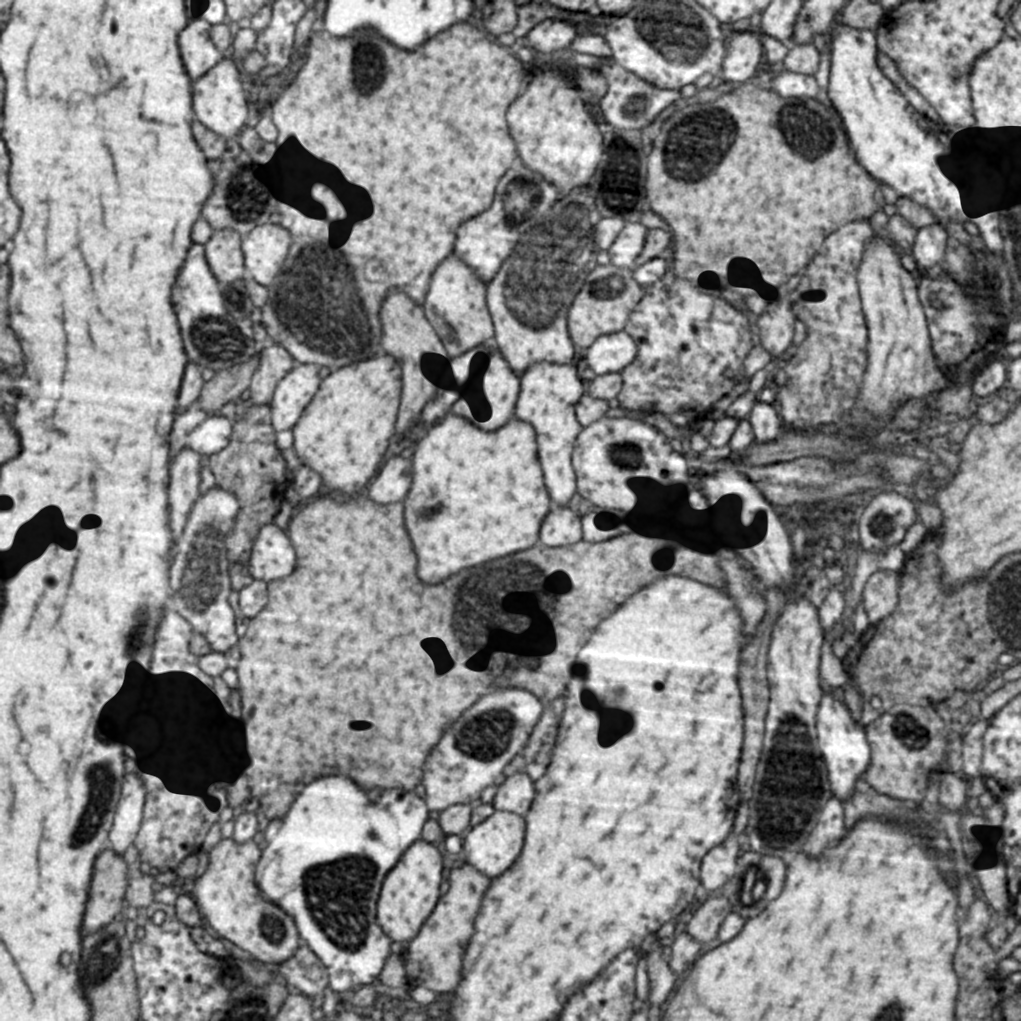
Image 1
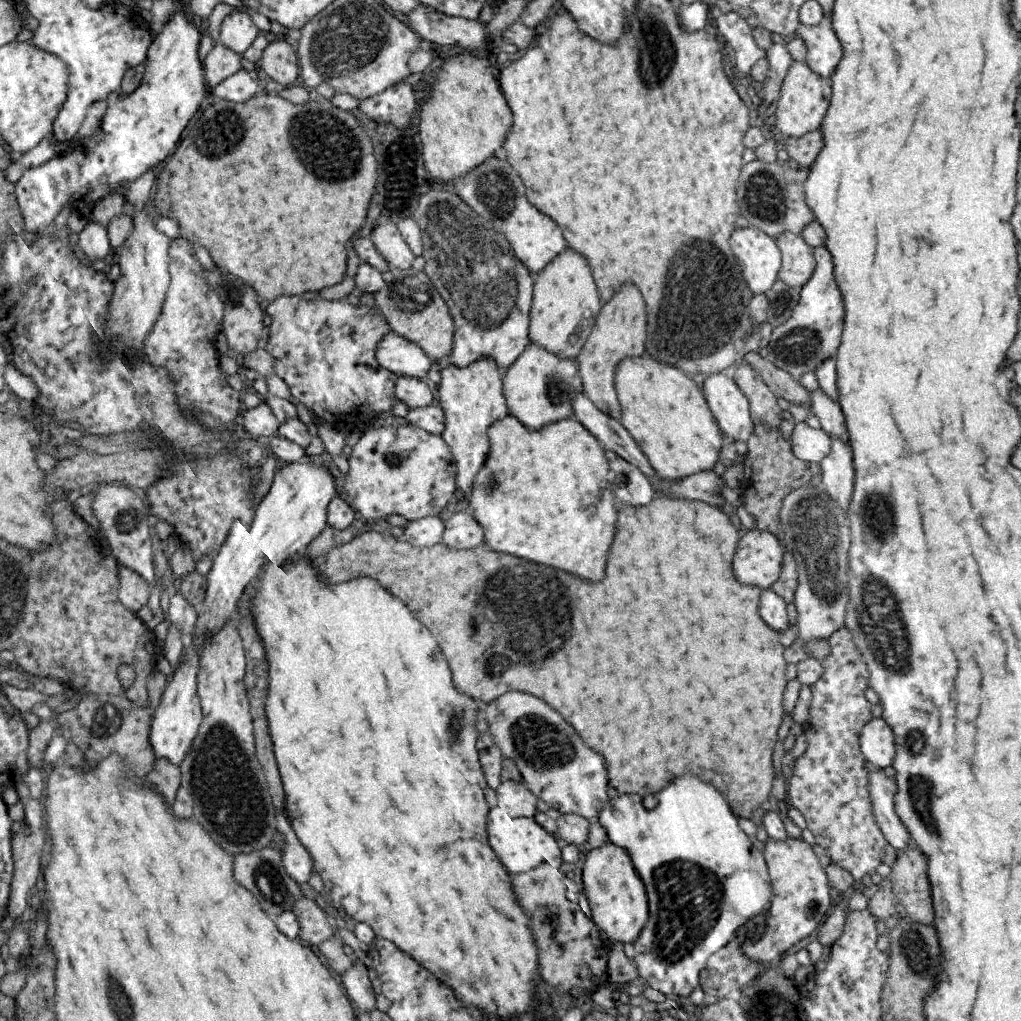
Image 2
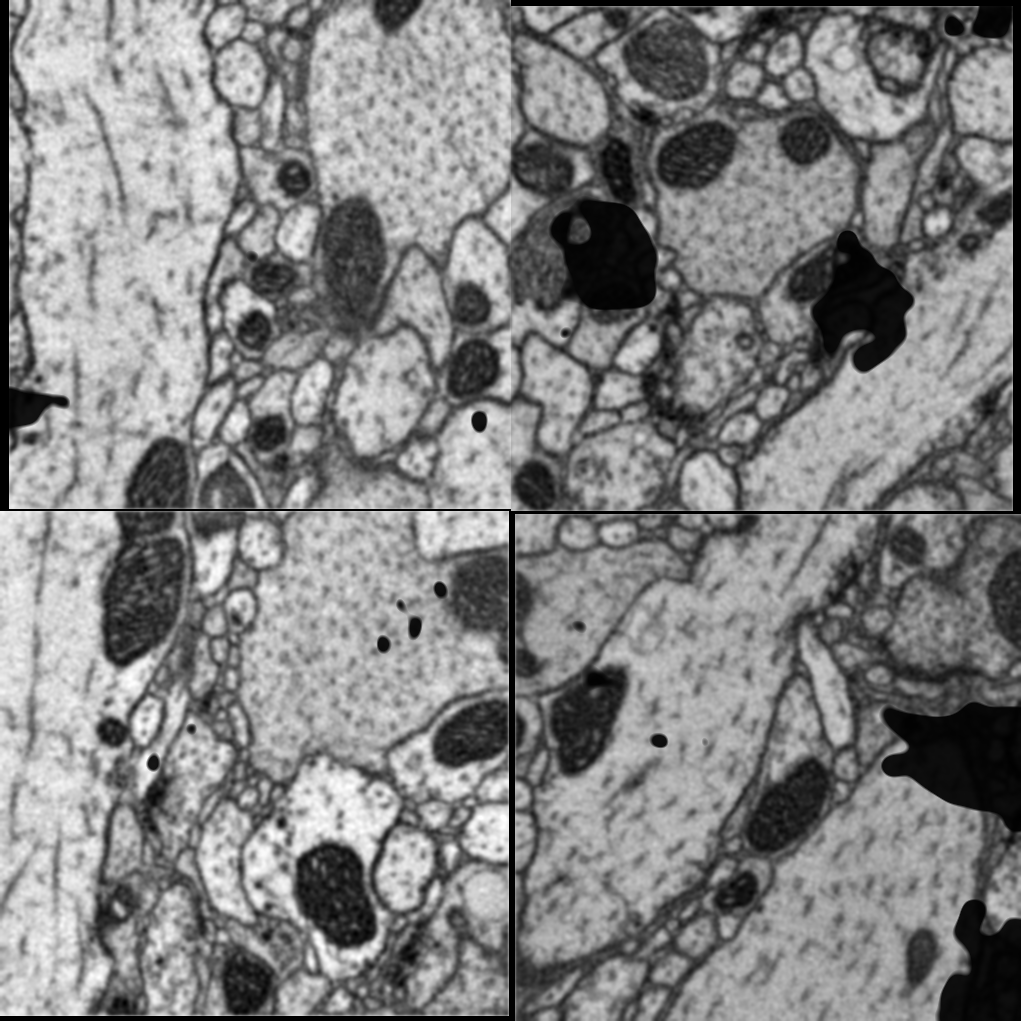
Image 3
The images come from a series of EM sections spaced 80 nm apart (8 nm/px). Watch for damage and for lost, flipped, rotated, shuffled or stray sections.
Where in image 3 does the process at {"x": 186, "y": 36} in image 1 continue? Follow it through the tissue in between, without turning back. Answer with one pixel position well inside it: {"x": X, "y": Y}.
{"x": 232, "y": 20}

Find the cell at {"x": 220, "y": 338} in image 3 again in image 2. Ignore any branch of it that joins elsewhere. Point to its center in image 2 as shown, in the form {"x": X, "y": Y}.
{"x": 831, "y": 421}

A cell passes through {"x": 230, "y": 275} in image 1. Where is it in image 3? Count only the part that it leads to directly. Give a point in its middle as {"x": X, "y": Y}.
{"x": 258, "y": 241}

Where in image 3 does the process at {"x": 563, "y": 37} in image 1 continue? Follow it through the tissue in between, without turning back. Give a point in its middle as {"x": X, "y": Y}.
{"x": 579, "y": 38}

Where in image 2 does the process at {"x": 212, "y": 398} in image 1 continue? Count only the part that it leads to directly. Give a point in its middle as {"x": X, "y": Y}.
{"x": 777, "y": 381}

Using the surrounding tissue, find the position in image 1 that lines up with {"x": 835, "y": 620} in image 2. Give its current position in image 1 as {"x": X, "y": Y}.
{"x": 191, "y": 613}

